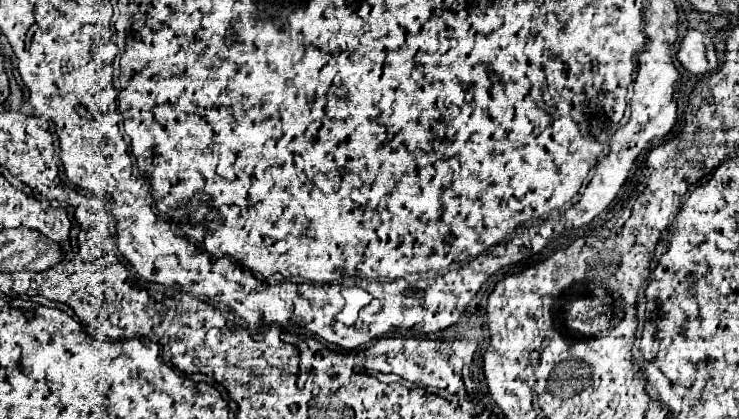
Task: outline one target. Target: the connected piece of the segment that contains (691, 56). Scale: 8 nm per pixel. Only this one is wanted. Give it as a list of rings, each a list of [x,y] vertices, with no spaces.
[[[690,31],[678,47],[676,59],[692,75],[704,75],[718,67],[712,39],[700,31]]]

